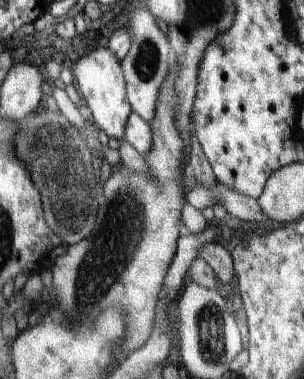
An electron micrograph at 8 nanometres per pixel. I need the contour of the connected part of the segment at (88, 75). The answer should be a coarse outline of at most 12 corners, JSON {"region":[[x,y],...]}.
{"region":[[127,28],[74,62],[95,127],[124,140],[132,113],[121,61]]}

